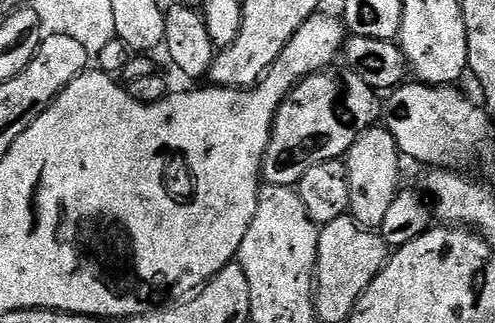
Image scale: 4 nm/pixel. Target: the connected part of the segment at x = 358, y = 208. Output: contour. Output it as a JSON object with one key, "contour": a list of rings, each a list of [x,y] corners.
{"contour":[[[377,125],[360,132],[346,156],[348,180],[350,181],[350,205],[348,210],[359,227],[379,232],[386,212],[394,197],[402,189],[400,183],[400,162],[402,156],[394,137],[383,125]]]}

